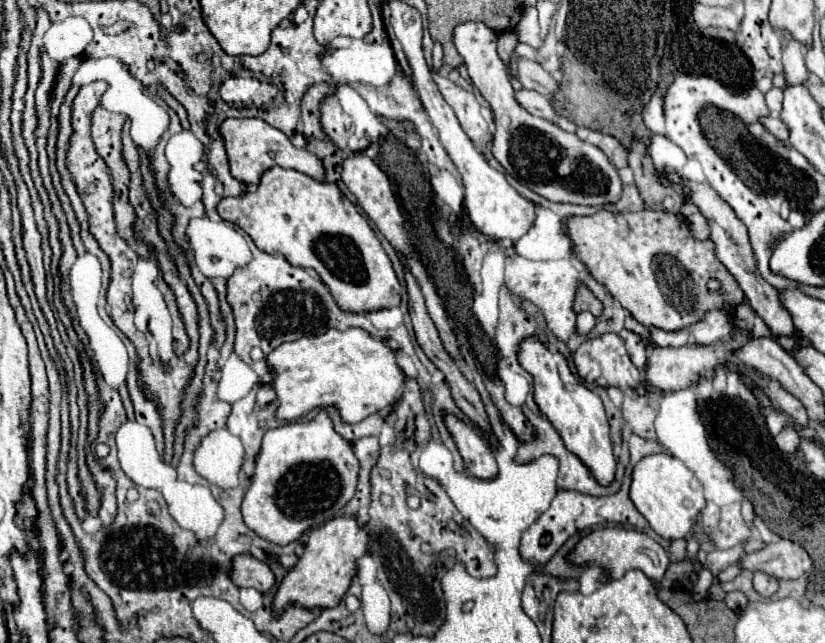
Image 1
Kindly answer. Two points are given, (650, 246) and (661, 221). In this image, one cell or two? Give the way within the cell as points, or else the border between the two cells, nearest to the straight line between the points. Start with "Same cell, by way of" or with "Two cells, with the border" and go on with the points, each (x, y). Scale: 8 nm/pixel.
Same cell, by way of (662, 235)

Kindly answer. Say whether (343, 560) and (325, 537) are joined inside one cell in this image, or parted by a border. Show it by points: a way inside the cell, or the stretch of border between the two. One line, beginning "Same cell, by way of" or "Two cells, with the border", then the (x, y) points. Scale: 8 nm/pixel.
Same cell, by way of (336, 549)

